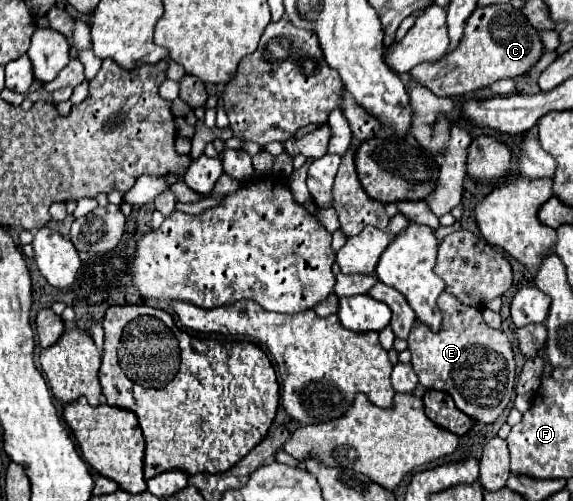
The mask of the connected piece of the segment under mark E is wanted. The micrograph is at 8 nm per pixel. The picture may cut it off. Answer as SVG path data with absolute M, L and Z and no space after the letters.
M443 292L437 300L437 306L443 314L443 328L439 334L433 334L425 324L417 322L409 334L409 352L411 352L411 364L419 376L419 382L425 388L431 390L443 390L447 392L455 406L465 412L469 418L483 422L483 424L493 424L511 404L515 398L515 376L517 376L517 366L515 366L515 354L511 348L509 338L501 330L489 328L485 322L481 322L481 310L473 306L461 304L453 294Z

